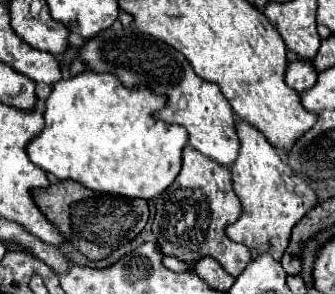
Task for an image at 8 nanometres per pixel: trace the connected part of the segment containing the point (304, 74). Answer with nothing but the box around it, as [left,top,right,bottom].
[286,60,318,94]

